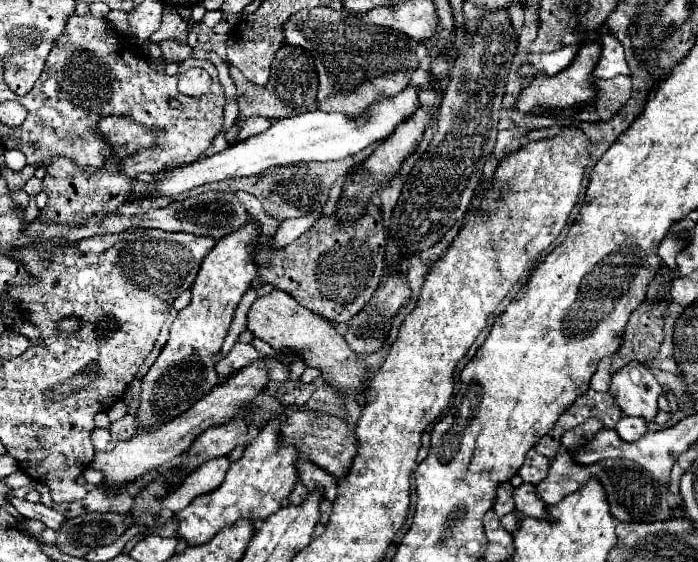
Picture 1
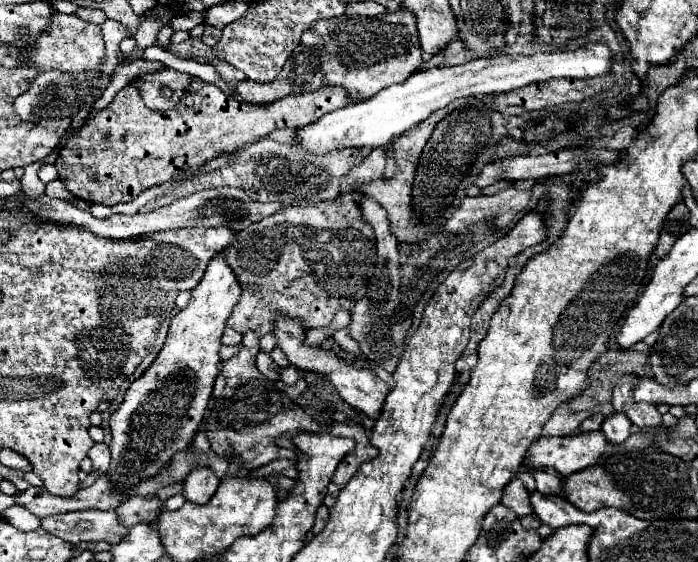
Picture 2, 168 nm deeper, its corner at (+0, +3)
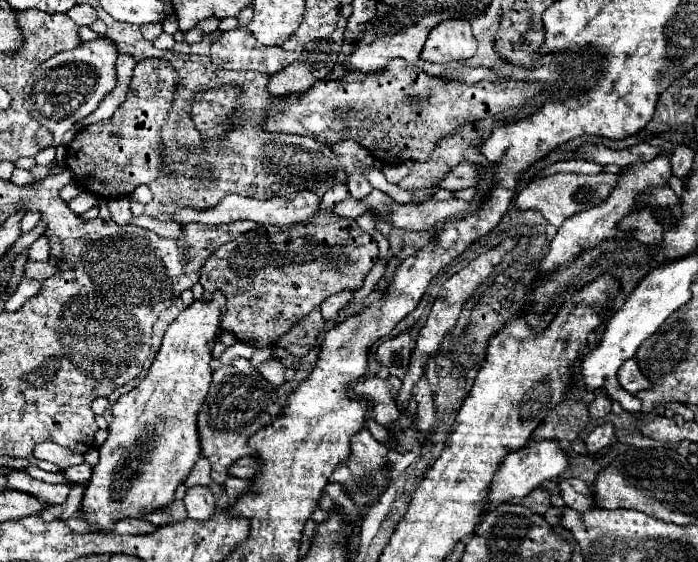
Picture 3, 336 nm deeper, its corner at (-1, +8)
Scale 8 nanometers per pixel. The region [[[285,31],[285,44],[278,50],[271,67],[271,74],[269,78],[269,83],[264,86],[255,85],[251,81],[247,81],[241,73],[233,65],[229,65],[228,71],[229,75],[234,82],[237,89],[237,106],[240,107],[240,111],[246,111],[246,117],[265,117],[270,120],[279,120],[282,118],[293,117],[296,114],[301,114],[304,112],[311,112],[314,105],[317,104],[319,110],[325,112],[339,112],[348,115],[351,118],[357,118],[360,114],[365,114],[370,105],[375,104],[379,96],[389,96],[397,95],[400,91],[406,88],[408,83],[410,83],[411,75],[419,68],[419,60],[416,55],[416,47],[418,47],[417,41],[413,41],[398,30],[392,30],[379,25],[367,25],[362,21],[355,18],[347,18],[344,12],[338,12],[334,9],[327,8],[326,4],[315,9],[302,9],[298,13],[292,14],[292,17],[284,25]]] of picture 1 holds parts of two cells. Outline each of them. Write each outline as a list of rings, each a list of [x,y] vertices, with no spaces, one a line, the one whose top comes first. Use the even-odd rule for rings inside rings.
[[[326,4],[315,9],[302,9],[284,25],[285,44],[302,47],[312,54],[317,67],[319,87],[316,101],[319,110],[339,112],[351,118],[365,114],[379,96],[397,95],[410,83],[411,75],[419,68],[416,55],[417,41],[413,41],[398,30],[379,25],[367,25],[355,18],[347,18],[344,12],[327,8]]]
[[[284,44],[278,50],[272,63],[269,83],[264,86],[247,81],[233,65],[229,65],[228,71],[237,89],[237,106],[240,111],[246,111],[246,117],[259,116],[275,121],[314,109],[319,87],[317,67],[312,54],[302,47]]]

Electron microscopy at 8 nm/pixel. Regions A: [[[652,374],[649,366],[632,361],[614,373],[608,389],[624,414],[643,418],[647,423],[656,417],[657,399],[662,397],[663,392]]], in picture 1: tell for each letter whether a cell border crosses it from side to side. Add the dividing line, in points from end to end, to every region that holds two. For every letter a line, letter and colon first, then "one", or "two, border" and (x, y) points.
A: one

